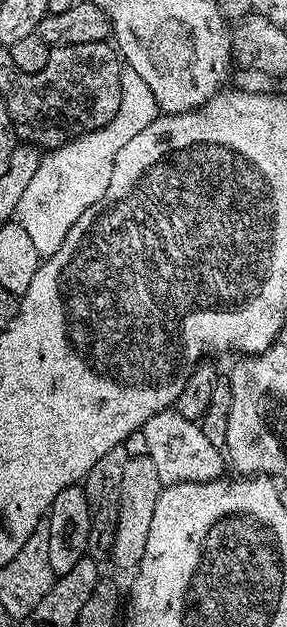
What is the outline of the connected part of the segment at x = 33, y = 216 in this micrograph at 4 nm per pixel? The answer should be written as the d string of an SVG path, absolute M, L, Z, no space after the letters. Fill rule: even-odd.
M130 68L124 69L120 76L120 107L117 108L117 114L99 130L84 133L40 157L37 172L34 174L33 180L29 180L29 185L26 186L25 192L21 196L17 211L17 221L25 228L25 232L29 232L29 237L33 239L40 259L53 256L53 252L57 252L57 248L61 248L65 236L69 236L69 228L73 228L73 224L77 224L77 220L81 220L81 212L85 212L85 208L97 204L97 200L101 200L101 196L105 196L105 192L109 188L109 180L113 176L113 164L117 160L117 152L121 152L121 148L125 148L125 144L129 144L129 140L133 140L133 136L137 136L137 132L149 128L149 124L153 124L153 120L159 117L160 113L153 92L149 92L149 84L145 84L145 80L141 80L141 76L137 72ZM78 174L83 174L83 186L81 183L75 182L75 177Z

